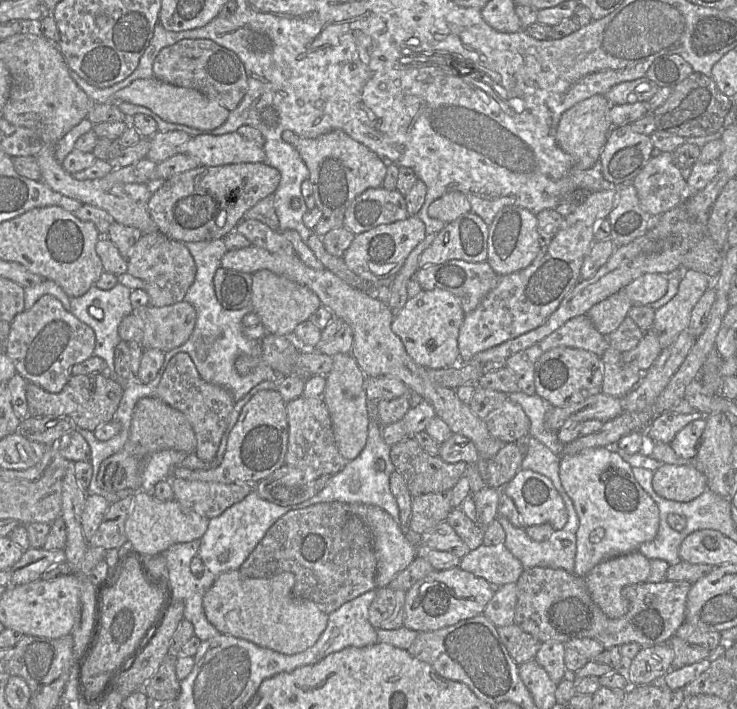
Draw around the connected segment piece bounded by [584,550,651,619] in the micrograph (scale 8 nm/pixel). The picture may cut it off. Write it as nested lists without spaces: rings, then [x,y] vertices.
[[[637,550],[599,563],[584,576],[584,580],[592,600],[603,613],[609,618],[617,619],[624,616],[629,609],[629,602],[622,595],[623,588],[646,582],[650,571],[650,560]]]

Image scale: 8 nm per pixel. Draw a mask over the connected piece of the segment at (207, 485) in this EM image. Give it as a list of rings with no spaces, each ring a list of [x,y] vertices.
[[[171,478],[174,499],[184,508],[212,519],[255,489],[246,482],[220,483]]]

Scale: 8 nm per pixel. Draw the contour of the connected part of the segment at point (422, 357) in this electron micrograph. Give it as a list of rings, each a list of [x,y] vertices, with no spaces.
[[[439,288],[422,290],[394,314],[391,330],[401,339],[415,363],[426,369],[442,369],[460,362],[458,337],[465,313],[452,293]]]

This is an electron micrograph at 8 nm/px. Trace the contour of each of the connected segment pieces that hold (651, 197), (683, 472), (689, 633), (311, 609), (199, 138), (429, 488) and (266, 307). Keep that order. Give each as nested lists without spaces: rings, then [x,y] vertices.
[[[661,152],[651,157],[632,184],[640,207],[653,217],[658,217],[688,199],[687,182],[674,164],[670,152]]]
[[[693,463],[661,464],[653,473],[652,486],[665,499],[689,502],[707,489],[707,478]]]
[[[684,621],[669,642],[674,651],[671,669],[680,669],[708,658],[721,640],[721,632],[704,631]]]
[[[239,569],[222,573],[203,597],[208,621],[219,633],[245,639],[276,652],[293,655],[311,647],[324,632],[328,615],[310,600],[292,595],[295,576],[283,572],[268,578],[243,576]]]
[[[237,131],[222,135],[204,133],[192,137],[186,147],[187,155],[203,166],[264,162],[263,146],[247,140]]]
[[[408,437],[391,446],[390,457],[396,470],[403,476],[412,497],[451,490],[465,475],[465,462],[447,463],[439,455],[426,452],[414,437]]]
[[[267,269],[252,274],[250,304],[268,334],[291,336],[291,338],[297,325],[308,320],[321,306],[319,297],[312,290]]]

